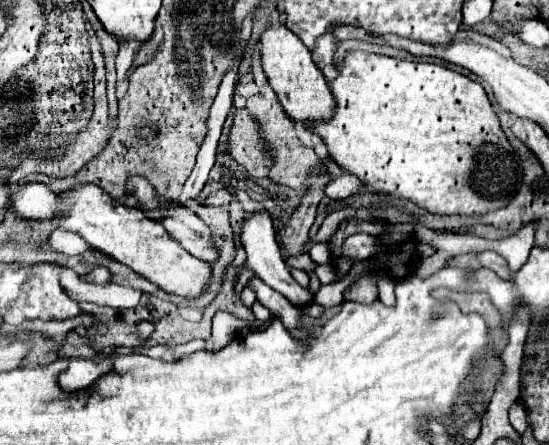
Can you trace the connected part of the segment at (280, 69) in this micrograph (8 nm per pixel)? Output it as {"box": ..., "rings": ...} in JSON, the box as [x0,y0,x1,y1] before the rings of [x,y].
{"box":[259,25,335,123],"rings":[[[279,25],[279,27],[267,27],[259,37],[259,45],[261,45],[263,73],[267,75],[271,89],[277,93],[285,113],[293,121],[303,123],[309,123],[313,119],[329,119],[335,109],[333,95],[321,69],[313,63],[311,51],[301,43],[301,39],[285,25]]]}

